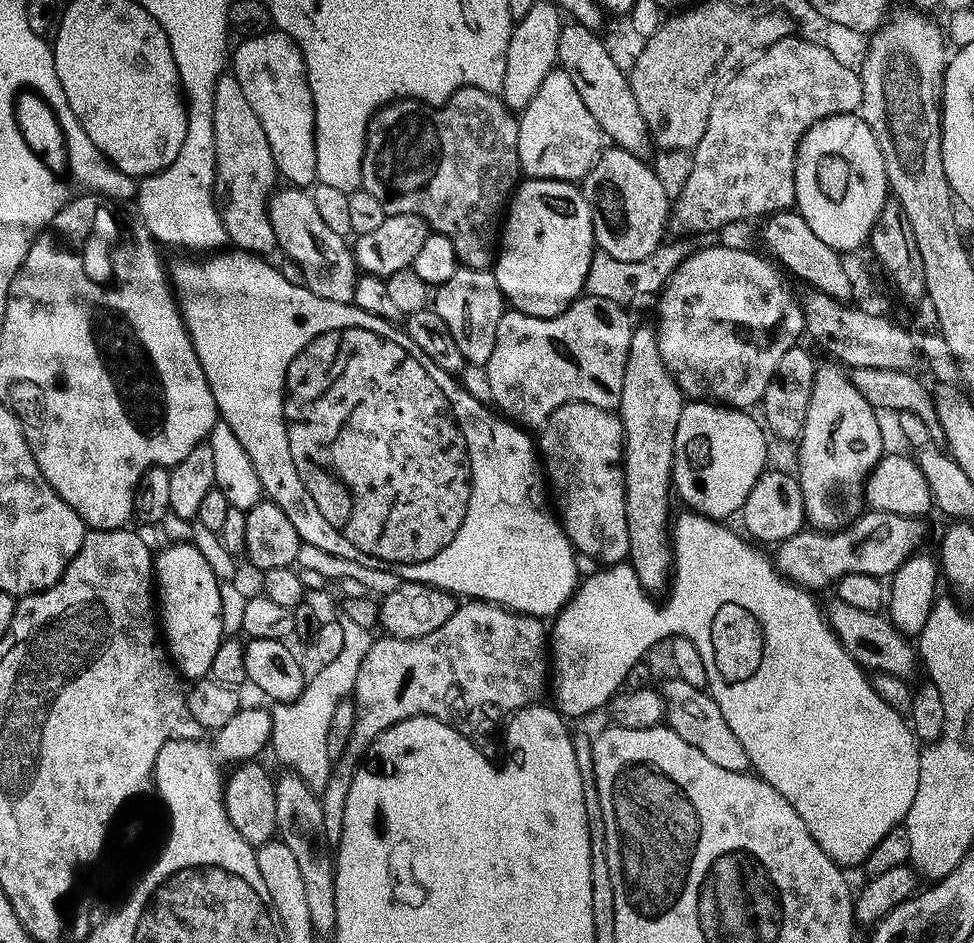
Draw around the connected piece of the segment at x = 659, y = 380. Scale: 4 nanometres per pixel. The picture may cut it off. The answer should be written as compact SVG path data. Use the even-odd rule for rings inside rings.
M637 325L632 332L630 350L622 380L622 398L618 415L624 427L624 497L626 498L626 524L628 526L628 560L638 574L640 585L649 594L663 593L670 584L672 570L672 545L670 543L670 515L668 503L674 500L672 463L674 462L674 434L686 397L661 360L656 331L651 326Z

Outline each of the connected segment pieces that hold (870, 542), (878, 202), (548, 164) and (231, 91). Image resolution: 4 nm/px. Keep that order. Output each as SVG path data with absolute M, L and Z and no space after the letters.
M868 510L859 518L852 521L839 532L818 532L815 530L802 530L781 544L775 545L774 563L780 574L791 580L799 588L817 590L816 588L831 589L836 581L850 574L868 574L877 578L890 578L902 566L902 562L909 560L921 547L920 539L924 532L920 529L921 521L910 517L902 517L894 513Z
M861 115L827 116L825 120L818 121L806 130L796 151L794 186L796 187L795 211L799 212L806 226L810 226L810 230L814 230L814 234L818 234L822 242L826 242L826 246L830 246L835 252L847 254L855 248L863 249L867 245L874 222L882 214L882 206L890 199L890 191L882 150L879 149L870 126Z
M553 70L542 78L542 86L518 116L518 158L520 170L533 180L583 181L584 175L602 155L602 133L594 114L586 110L574 82L562 70Z
M225 74L216 79L214 146L216 177L212 183L212 190L217 205L222 206L224 228L228 231L229 241L237 249L245 252L275 253L276 239L270 226L267 205L269 196L278 184L274 155L271 153L262 122L258 120L242 86L232 74Z

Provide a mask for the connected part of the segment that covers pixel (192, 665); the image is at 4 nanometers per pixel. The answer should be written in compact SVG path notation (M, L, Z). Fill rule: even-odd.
M172 544L155 553L154 592L158 597L158 624L168 658L185 681L203 680L211 673L214 654L218 654L218 646L226 639L220 585L211 562L192 544Z

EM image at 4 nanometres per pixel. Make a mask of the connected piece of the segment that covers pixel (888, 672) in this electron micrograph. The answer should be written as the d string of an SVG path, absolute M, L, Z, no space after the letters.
M835 598L826 604L826 619L833 632L842 642L842 646L858 662L860 667L869 673L881 672L884 676L912 676L918 672L918 652L913 641L892 625L887 615L870 610L858 610L858 606L850 606L850 602L842 602Z

